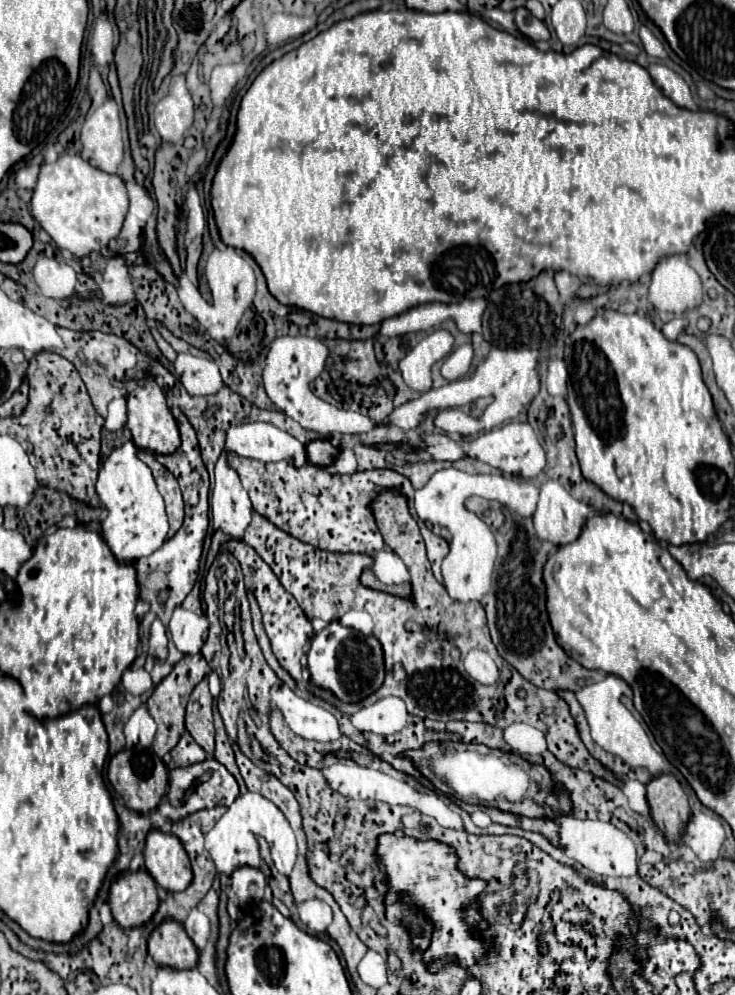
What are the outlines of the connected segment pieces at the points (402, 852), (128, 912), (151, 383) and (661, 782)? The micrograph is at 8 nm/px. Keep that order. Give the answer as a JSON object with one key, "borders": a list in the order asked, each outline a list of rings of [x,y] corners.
{"borders":[[[[384,833],[378,837],[376,855],[388,877],[386,903],[394,905],[404,901],[414,911],[422,909],[432,923],[430,947],[420,951],[422,961],[430,971],[434,967],[444,967],[446,957],[452,957],[460,963],[460,967],[472,967],[496,949],[498,943],[494,943],[494,937],[484,937],[484,931],[490,929],[490,925],[482,917],[480,907],[480,895],[488,883],[464,877],[456,865],[456,853],[452,853],[450,845],[444,845],[442,841],[416,841],[408,835]]],[[[146,869],[122,871],[110,885],[108,905],[114,921],[124,929],[140,927],[150,921],[158,909],[158,903],[156,881],[150,873],[146,873]]],[[[152,375],[140,379],[134,387],[134,391],[130,391],[128,395],[128,423],[126,427],[132,433],[132,441],[136,447],[140,449],[150,449],[154,453],[174,453],[180,447],[180,433],[178,433],[178,425],[166,405],[166,397],[164,391],[160,389],[160,385],[154,381]]],[[[662,773],[646,785],[646,795],[652,821],[668,841],[678,843],[690,817],[688,797],[678,779],[670,773]]]]}

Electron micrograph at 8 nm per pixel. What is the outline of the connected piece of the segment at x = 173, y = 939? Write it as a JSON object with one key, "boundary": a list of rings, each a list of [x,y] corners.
{"boundary":[[[162,921],[148,939],[148,953],[156,965],[192,969],[198,963],[198,949],[178,921]]]}

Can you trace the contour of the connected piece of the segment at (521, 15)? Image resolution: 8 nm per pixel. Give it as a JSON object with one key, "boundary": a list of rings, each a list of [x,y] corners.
{"boundary":[[[520,7],[514,11],[516,27],[520,29],[522,35],[526,35],[532,41],[548,41],[550,33],[542,21],[538,21],[526,7]]]}

